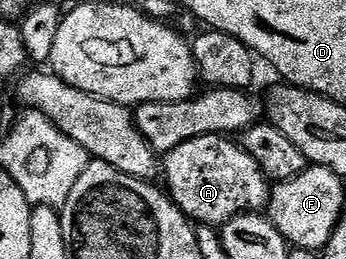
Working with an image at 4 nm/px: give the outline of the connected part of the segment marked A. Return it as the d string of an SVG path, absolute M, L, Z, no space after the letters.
M210 133L189 139L161 161L161 177L167 180L166 192L175 206L192 222L222 227L241 213L263 211L268 208L272 186L263 168L230 136Z

